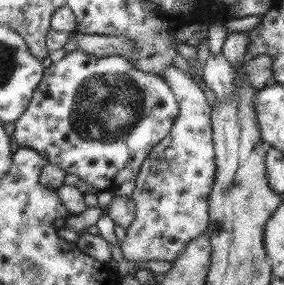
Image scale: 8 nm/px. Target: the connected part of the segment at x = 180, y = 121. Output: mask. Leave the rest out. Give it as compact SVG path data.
M167 64L160 76L177 100L178 112L167 136L147 153L147 157L141 163L139 172L134 178L135 186L130 198L135 204L135 217L126 228L125 238L119 246L123 258L133 260L133 262L139 262L139 260L172 262L179 255L183 246L207 230L206 226L209 220L207 196L211 190L211 184L213 184L213 174L215 174L210 106L197 83L190 78L189 74L184 73L173 64Z

